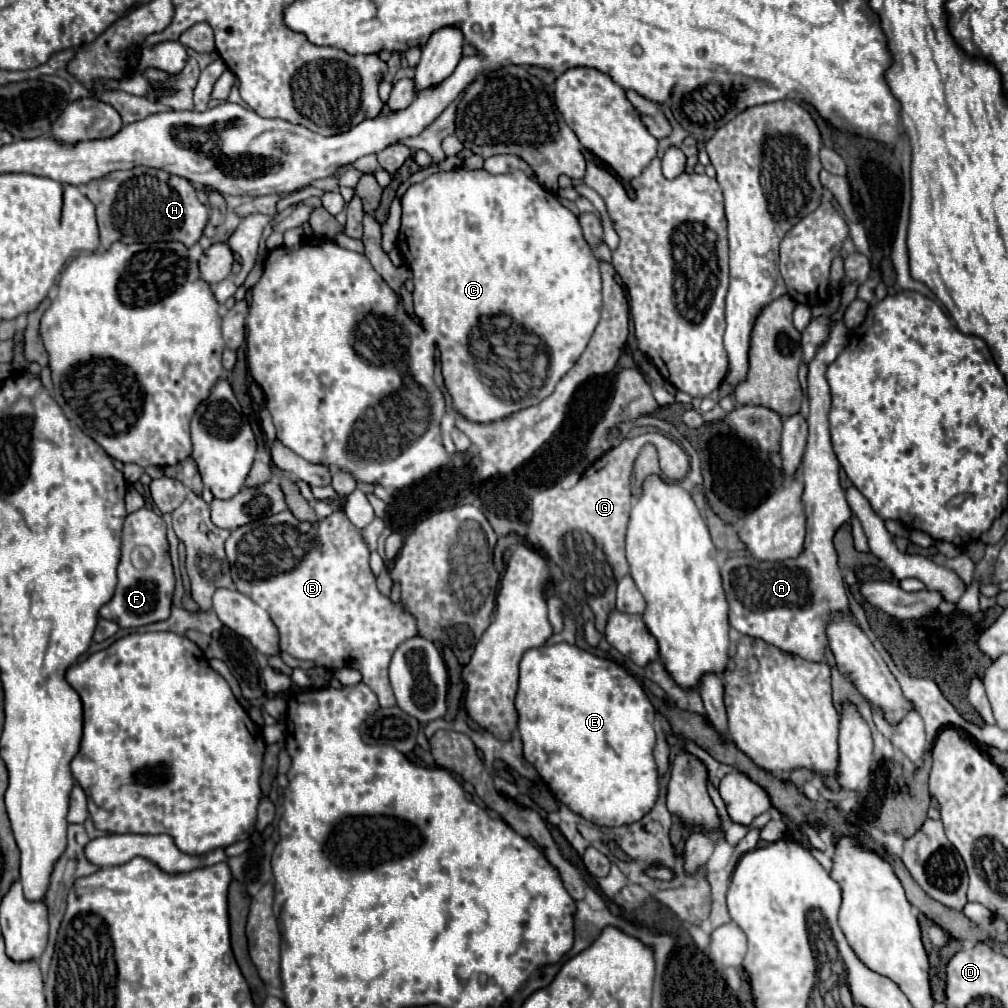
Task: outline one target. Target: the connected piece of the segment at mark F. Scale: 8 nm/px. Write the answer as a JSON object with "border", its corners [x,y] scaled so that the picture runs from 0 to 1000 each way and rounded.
{"border":[[[138,504],[124,514],[114,591],[98,605],[98,611],[116,617],[120,623],[138,623],[158,615],[166,615],[170,609],[172,587],[174,567],[168,552],[166,520],[156,508]]]}

